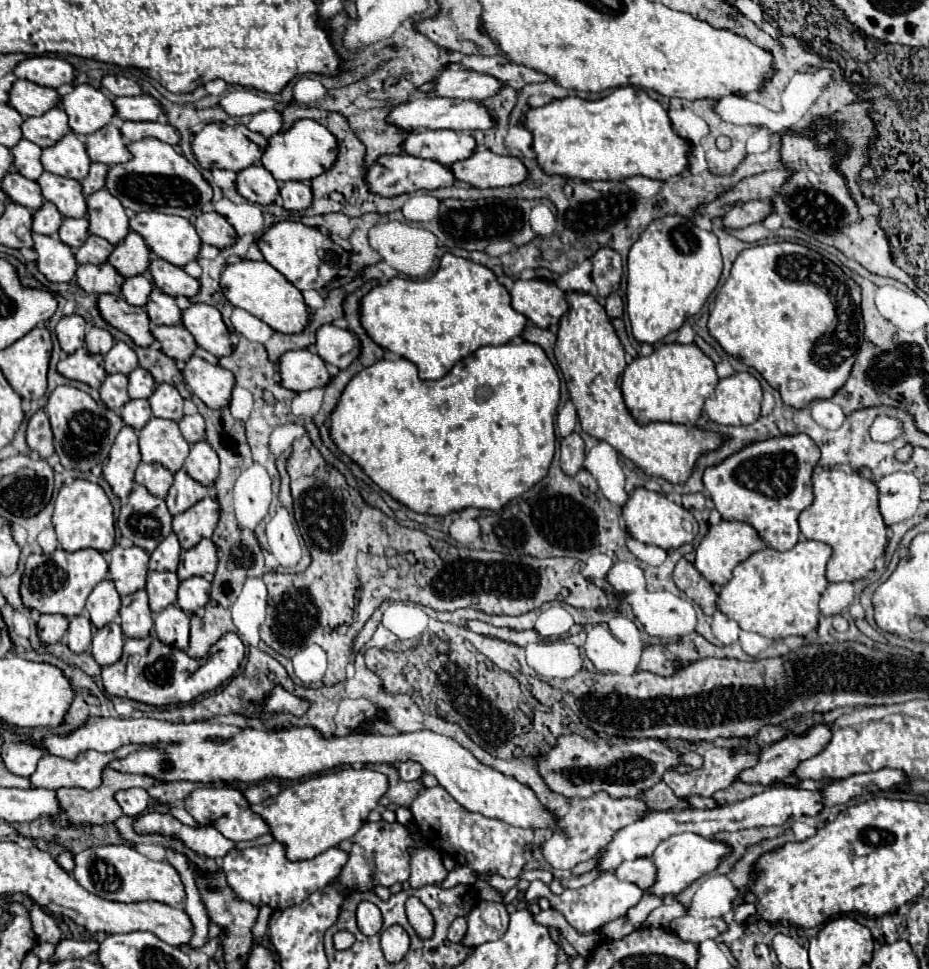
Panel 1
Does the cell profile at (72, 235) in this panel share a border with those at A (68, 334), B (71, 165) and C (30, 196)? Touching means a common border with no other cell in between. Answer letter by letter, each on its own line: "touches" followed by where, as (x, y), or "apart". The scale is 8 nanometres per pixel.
A: apart
B: apart
C: apart

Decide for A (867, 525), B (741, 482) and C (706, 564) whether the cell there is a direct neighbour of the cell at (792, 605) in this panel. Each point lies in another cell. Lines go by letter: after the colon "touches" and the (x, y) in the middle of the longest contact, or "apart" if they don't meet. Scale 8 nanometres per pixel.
A: touches (828, 558)
B: touches (780, 550)
C: touches (741, 562)

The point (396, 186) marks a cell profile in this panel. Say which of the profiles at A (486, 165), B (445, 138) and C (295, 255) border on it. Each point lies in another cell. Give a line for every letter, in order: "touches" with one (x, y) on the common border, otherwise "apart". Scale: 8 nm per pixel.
A: touches (453, 172)
B: touches (426, 158)
C: apart

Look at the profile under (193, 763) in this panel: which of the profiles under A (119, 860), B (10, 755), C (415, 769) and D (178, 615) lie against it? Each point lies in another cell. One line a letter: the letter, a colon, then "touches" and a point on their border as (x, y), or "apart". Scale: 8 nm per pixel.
A: apart
B: touches (43, 746)
C: touches (412, 760)
D: apart

